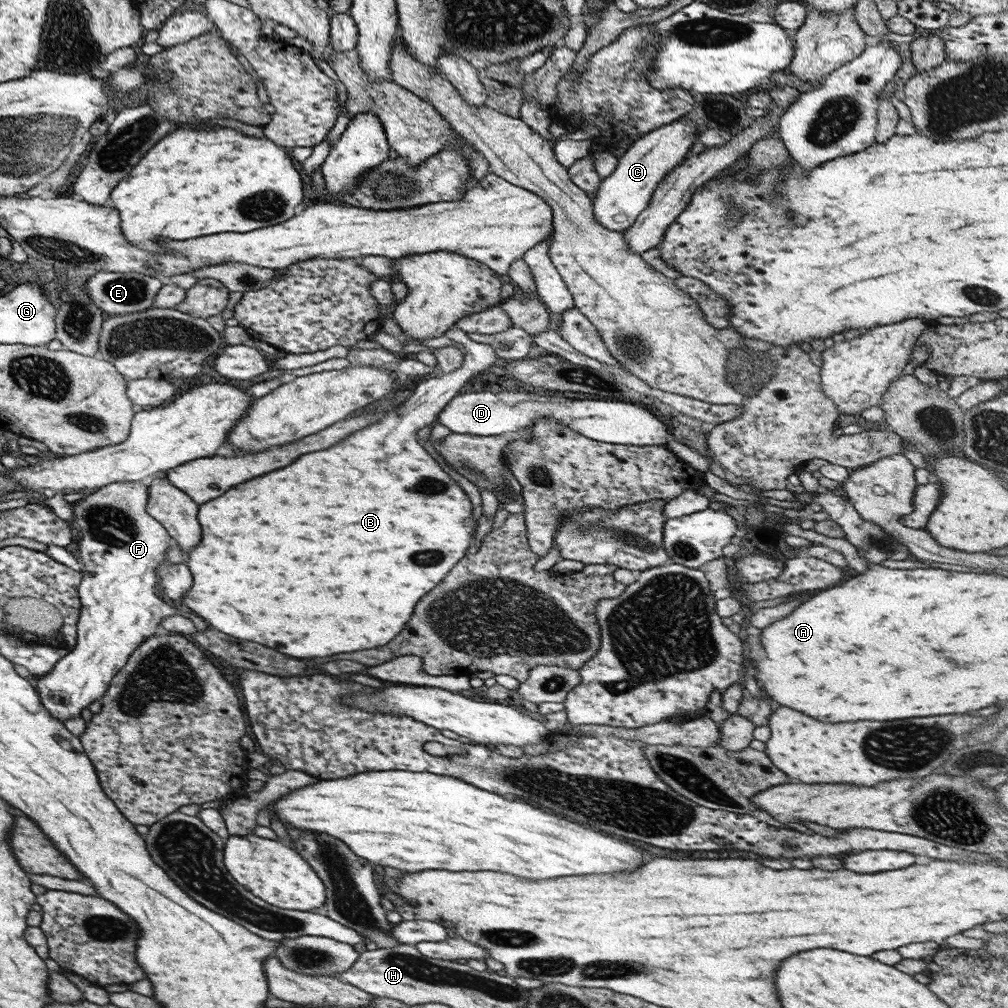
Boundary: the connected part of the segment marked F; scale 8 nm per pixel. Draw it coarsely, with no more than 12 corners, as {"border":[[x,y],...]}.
{"border":[[144,480],[71,503],[76,644],[35,684],[59,722],[100,700],[163,617],[173,541]]}

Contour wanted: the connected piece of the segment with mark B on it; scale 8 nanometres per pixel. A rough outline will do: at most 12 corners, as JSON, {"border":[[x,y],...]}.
{"border":[[461,366],[203,502],[179,602],[291,658],[387,644],[471,547],[417,430]]}

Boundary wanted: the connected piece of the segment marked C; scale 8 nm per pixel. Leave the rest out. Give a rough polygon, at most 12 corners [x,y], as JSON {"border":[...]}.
{"border":[[679,118],[643,133],[599,182],[593,218],[622,232],[698,141]]}

